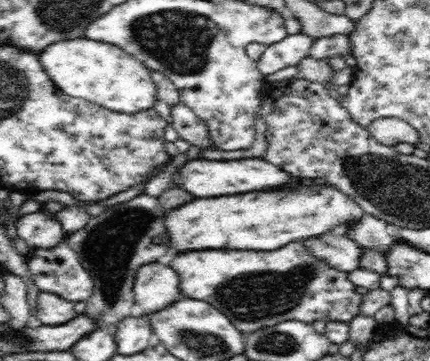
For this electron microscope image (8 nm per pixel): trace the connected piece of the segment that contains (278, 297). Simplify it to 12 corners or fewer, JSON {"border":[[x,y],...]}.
{"border":[[304,245],[168,263],[240,333],[352,321],[363,296]]}

